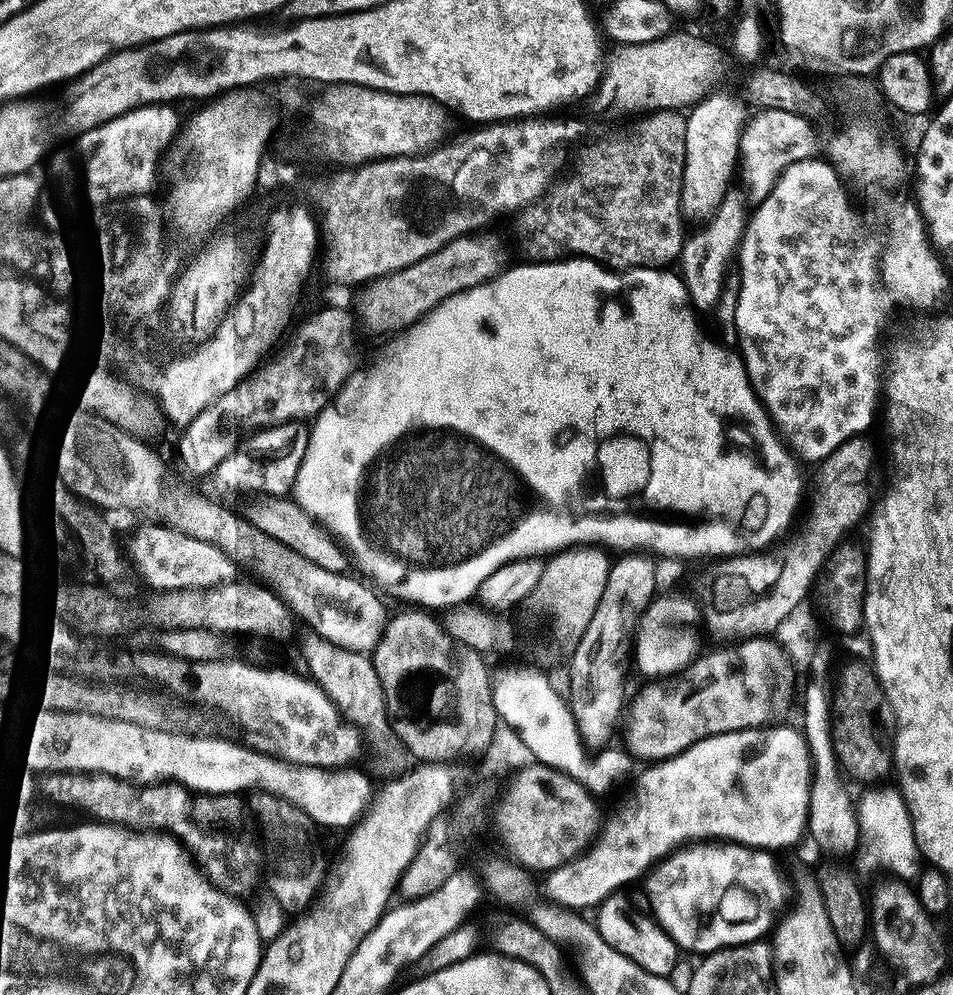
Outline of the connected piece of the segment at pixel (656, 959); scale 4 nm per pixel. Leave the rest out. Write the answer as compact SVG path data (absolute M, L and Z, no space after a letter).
M624 894L607 896L598 906L598 911L595 913L597 922L595 921L595 923L598 925L600 937L616 952L621 952L650 974L671 977L672 971L676 968L676 959L682 956L681 949L677 947L668 931L647 911L645 912L639 912L624 897Z

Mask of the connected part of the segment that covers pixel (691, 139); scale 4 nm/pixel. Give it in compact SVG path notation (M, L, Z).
M719 90L708 94L689 111L685 119L686 158L680 203L685 217L707 220L721 205L730 190L734 170L738 168L741 136L749 116L740 97Z

